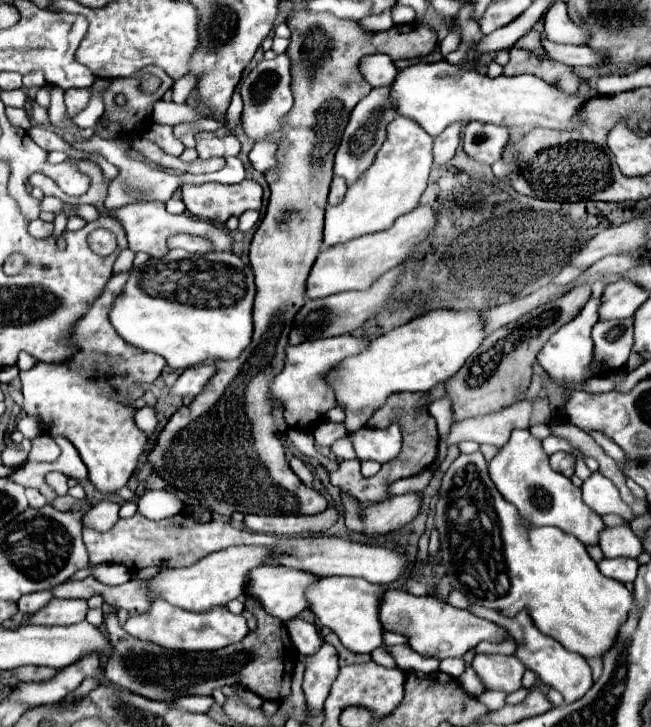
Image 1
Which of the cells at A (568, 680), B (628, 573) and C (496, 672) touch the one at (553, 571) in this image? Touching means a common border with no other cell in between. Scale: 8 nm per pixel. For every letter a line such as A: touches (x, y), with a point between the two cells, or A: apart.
A: touches (535, 627)
B: touches (607, 576)
C: apart

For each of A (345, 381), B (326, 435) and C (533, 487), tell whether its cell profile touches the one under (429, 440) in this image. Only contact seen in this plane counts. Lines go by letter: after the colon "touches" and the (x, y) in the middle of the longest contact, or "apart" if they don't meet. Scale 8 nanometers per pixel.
A: touches (387, 398)
B: apart
C: apart

